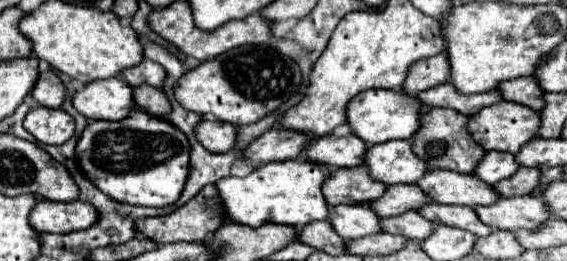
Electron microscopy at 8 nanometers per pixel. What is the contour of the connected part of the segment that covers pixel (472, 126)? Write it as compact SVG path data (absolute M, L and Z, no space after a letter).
M501 100L499 104L491 104L487 108L481 108L475 116L469 118L467 122L467 132L475 138L477 144L481 144L487 152L497 150L497 152L519 152L523 144L527 144L531 138L537 136L539 130L539 114L531 108L525 108L515 102L505 102Z

